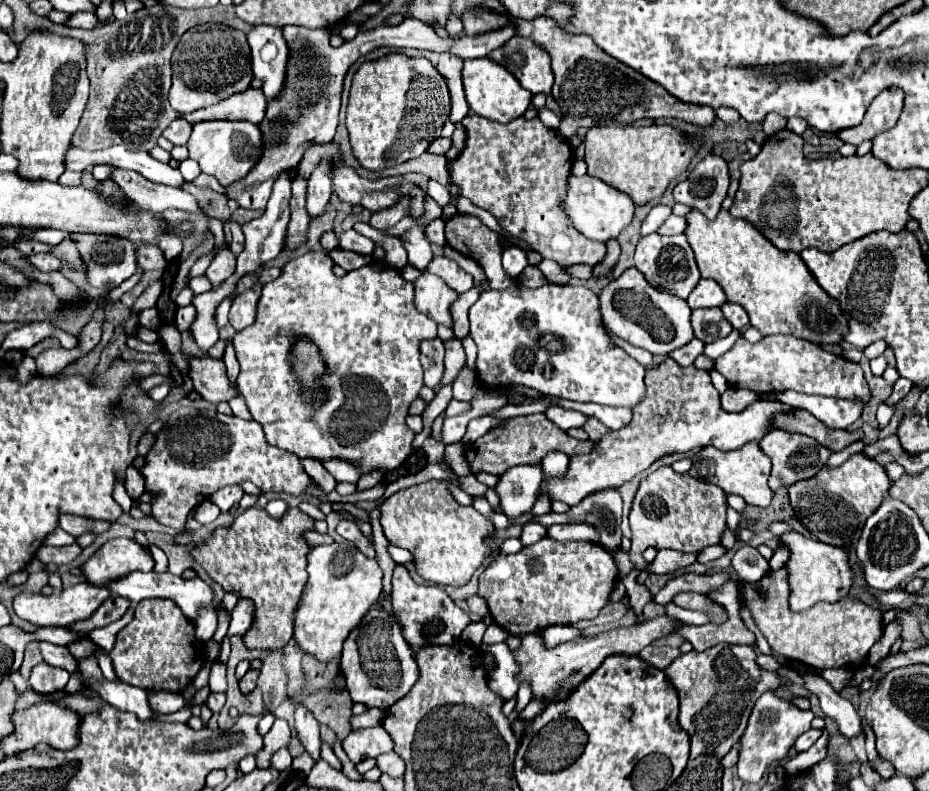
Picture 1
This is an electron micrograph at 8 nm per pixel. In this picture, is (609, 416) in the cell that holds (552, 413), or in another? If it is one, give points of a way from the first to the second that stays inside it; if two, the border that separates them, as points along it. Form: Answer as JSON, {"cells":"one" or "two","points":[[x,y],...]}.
{"cells":"two","points":[[554,404],[565,407],[566,409],[579,411],[580,413],[584,412],[585,414],[587,414],[589,418]]}

